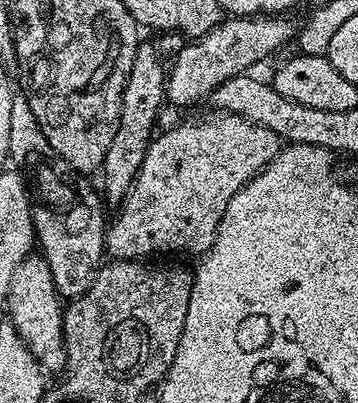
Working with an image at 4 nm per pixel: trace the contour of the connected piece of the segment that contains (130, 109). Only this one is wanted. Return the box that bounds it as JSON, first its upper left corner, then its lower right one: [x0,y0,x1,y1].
[102,41,166,204]

